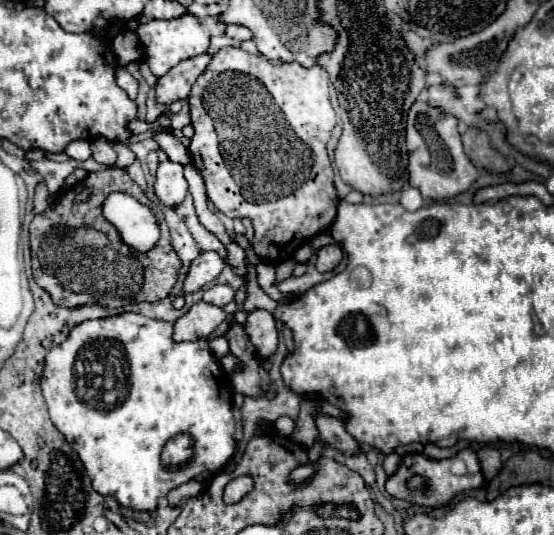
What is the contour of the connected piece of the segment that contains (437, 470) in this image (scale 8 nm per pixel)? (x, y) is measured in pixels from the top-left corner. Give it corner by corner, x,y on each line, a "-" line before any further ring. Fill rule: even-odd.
470,448
458,452
458,456
448,458
448,460
430,460
424,454
416,454
416,452
404,454
396,474
390,476
388,482
386,482
386,490
388,490
390,496
396,496
400,500
406,500
406,502
412,502
412,504
418,504
418,506
428,506
428,508
446,506
456,494
460,494
464,490
476,490
476,488
482,488
482,486
484,486
484,476
482,476
482,470
480,470
480,462
478,462
476,452
470,450
-
452,460
454,460
454,464
450,467
-
412,474
426,476
426,480
428,480
428,490
426,492
410,492
406,488
406,480

